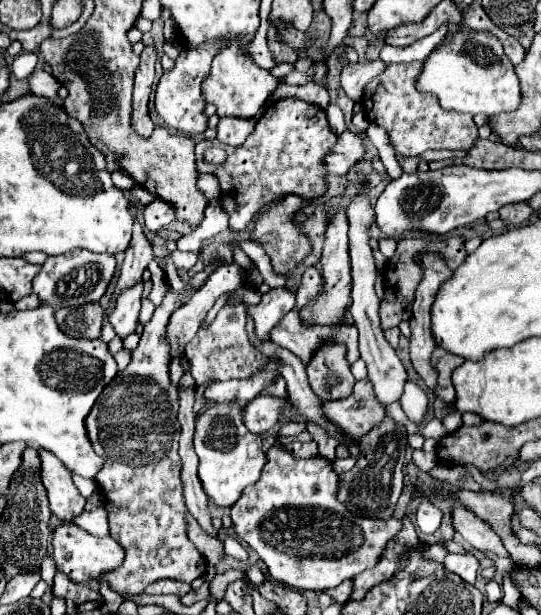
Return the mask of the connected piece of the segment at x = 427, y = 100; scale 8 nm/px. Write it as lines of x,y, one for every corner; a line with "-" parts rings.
422,62
410,64
386,64
386,70
372,78
362,92
362,108
372,124
382,126
394,148
402,156
420,156
424,150
468,150
478,140
478,126
472,116
448,112
440,108
440,102
432,94
416,90
414,82
420,74

